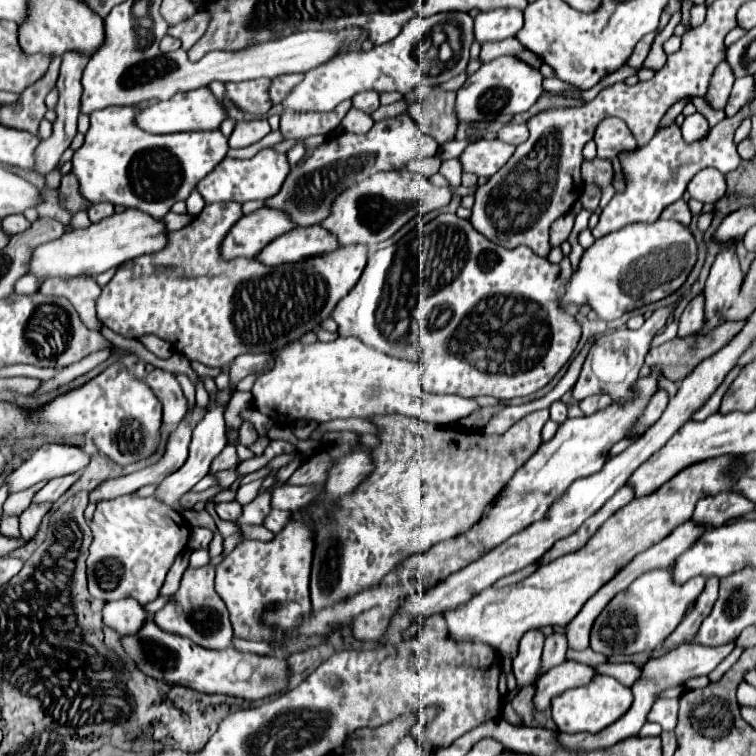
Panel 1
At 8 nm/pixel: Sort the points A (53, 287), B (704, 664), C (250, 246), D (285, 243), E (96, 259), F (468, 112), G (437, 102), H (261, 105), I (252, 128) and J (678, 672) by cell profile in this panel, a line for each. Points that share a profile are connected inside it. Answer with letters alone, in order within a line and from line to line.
A
B J
C
D
E
F
G
H
I

